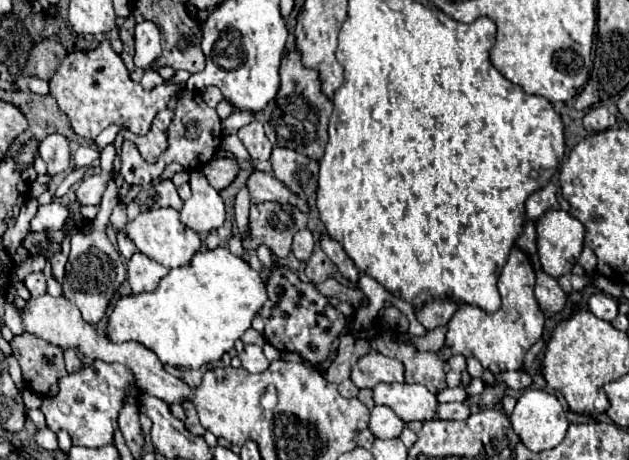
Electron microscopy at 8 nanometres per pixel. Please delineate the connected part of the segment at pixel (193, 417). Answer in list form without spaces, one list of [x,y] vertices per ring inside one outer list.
[[[183,403],[183,407],[185,407],[185,413],[187,413],[187,419],[185,419],[187,429],[189,429],[191,433],[195,433],[195,435],[203,435],[203,433],[205,433],[205,429],[203,429],[203,427],[201,427],[201,423],[199,423],[199,417],[197,417],[195,407],[193,407],[191,403]]]

